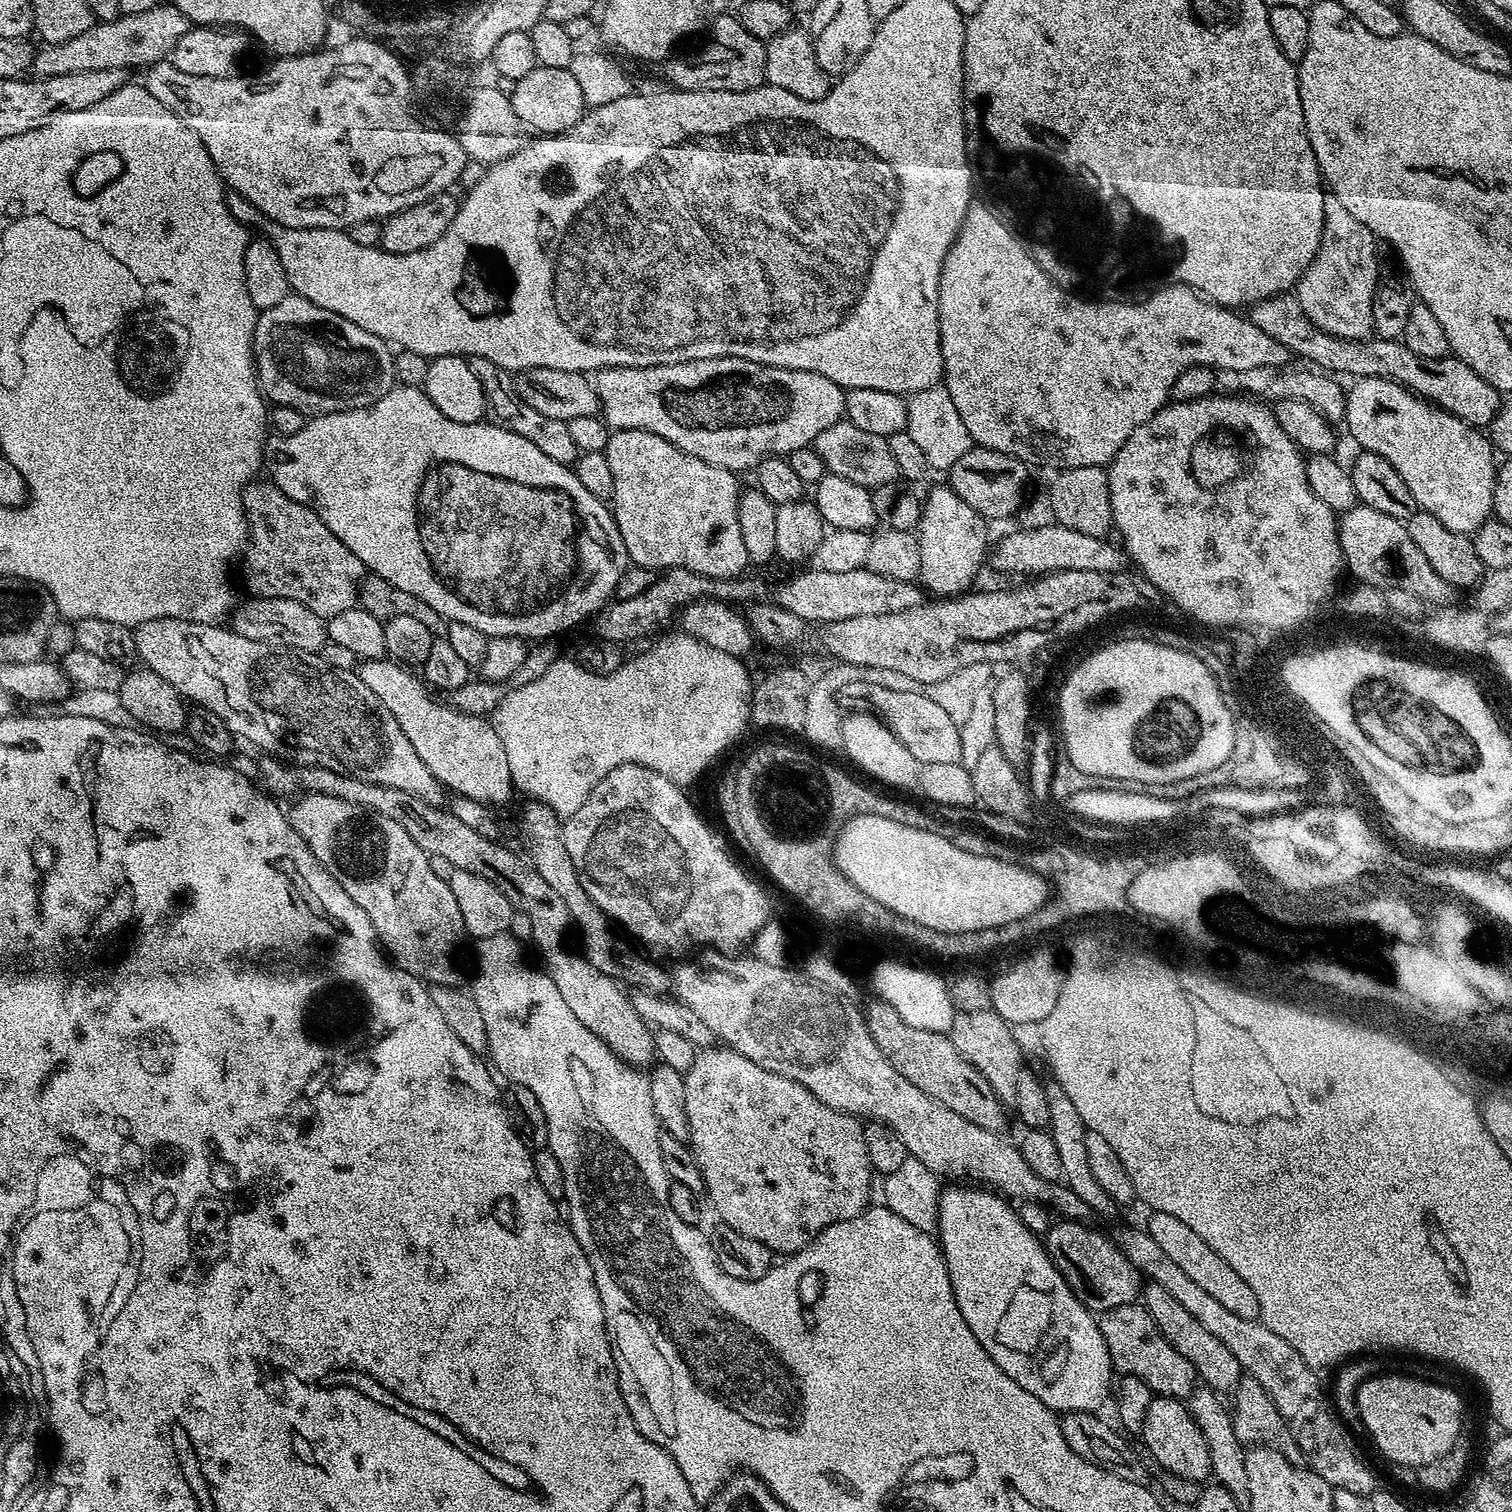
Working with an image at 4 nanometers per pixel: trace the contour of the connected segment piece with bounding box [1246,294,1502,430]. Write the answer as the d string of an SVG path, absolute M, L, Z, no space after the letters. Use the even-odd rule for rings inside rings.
M1292 294L1268 296L1265 300L1258 300L1247 309L1246 315L1254 322L1254 326L1258 326L1258 330L1262 330L1262 334L1270 334L1270 338L1287 348L1289 353L1296 355L1297 352L1298 355L1305 356L1312 363L1309 365L1325 373L1341 372L1344 376L1352 376L1351 378L1369 376L1393 380L1420 399L1427 400L1443 412L1457 416L1463 424L1470 424L1477 430L1487 429L1500 411L1502 394L1455 354L1427 360L1418 358L1418 354L1414 354L1414 350L1410 350L1400 340L1339 340L1337 336L1326 334L1318 326L1314 326L1314 322L1308 320L1302 306Z

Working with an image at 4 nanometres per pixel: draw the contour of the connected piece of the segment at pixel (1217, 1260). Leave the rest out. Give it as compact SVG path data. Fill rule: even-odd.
M1153 1211L1151 1215L1148 1224L1146 1223L1146 1230L1150 1238L1158 1242L1162 1254L1168 1255L1201 1290L1206 1290L1206 1294L1210 1294L1210 1298L1215 1298L1220 1305L1226 1306L1230 1314L1238 1314L1238 1318L1247 1320L1260 1320L1258 1297L1242 1279L1242 1274L1238 1274L1234 1266L1230 1266L1230 1262L1226 1262L1214 1250L1210 1250L1210 1246L1206 1246L1206 1242L1202 1242L1202 1238L1198 1238L1198 1234L1194 1234L1194 1230L1186 1226L1186 1222L1174 1218L1174 1214Z

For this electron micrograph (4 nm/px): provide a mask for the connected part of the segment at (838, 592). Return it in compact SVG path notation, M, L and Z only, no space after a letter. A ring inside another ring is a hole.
M861 567L842 573L806 570L801 576L778 585L774 600L790 614L802 618L809 625L816 626L850 618L898 614L902 610L910 610L914 606L925 603L926 596L919 583L886 578L874 574L866 567Z

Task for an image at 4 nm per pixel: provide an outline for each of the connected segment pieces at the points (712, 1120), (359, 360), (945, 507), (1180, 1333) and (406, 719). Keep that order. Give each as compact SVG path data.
M709 1046L696 1053L690 1070L684 1073L686 1086L686 1118L690 1126L688 1140L698 1166L702 1170L704 1192L712 1199L714 1207L720 1211L719 1219L726 1226L738 1230L738 1234L746 1234L746 1238L754 1238L762 1242L774 1254L791 1254L805 1248L822 1230L826 1230L834 1222L846 1222L846 1218L854 1218L869 1207L868 1187L872 1184L874 1169L870 1162L870 1154L866 1154L866 1138L864 1124L857 1117L826 1106L806 1086L786 1078L782 1074L774 1074L769 1068L750 1062L741 1052L727 1046Z
M295 294L282 298L278 306L270 306L257 315L252 355L261 393L273 405L294 406L294 410L313 417L366 408L392 391L397 383L394 352L382 337L362 330L362 326L342 318L342 314L334 314L334 310L326 310Z
M940 482L937 488L928 492L928 497L923 497L920 509L920 523L918 525L918 539L920 541L920 575L919 583L929 593L940 598L951 598L973 587L972 579L980 568L980 563L985 563L986 548L984 552L984 527L986 521L947 483Z
M1148 1282L1142 1288L1142 1303L1166 1342L1170 1342L1170 1346L1174 1346L1174 1350L1178 1350L1178 1354L1182 1354L1182 1358L1194 1366L1199 1379L1203 1383L1205 1381L1211 1391L1224 1394L1226 1390L1230 1392L1235 1389L1244 1375L1238 1358L1234 1358L1234 1353L1219 1338L1214 1338L1214 1334L1210 1334L1210 1330L1206 1330L1206 1326L1202 1326L1202 1322L1198 1322L1198 1318L1194 1318L1194 1314L1190 1314L1190 1310L1186 1310L1178 1298L1174 1298L1174 1294L1162 1290L1160 1284Z
M391 658L365 660L358 668L358 675L362 678L362 682L366 682L368 689L376 695L381 709L395 718L396 725L400 727L402 734L406 734L418 758L422 758L430 774L434 774L434 778L440 781L445 789L451 790L457 796L476 799L489 806L506 803L511 798L512 792L514 793L514 785L510 774L510 762L506 762L506 749L502 747L502 738L498 738L495 728L483 716L471 716L459 712L447 703L439 704L434 697L428 696L429 689L422 683L421 677L411 676L408 672L411 671L405 665L397 664Z

